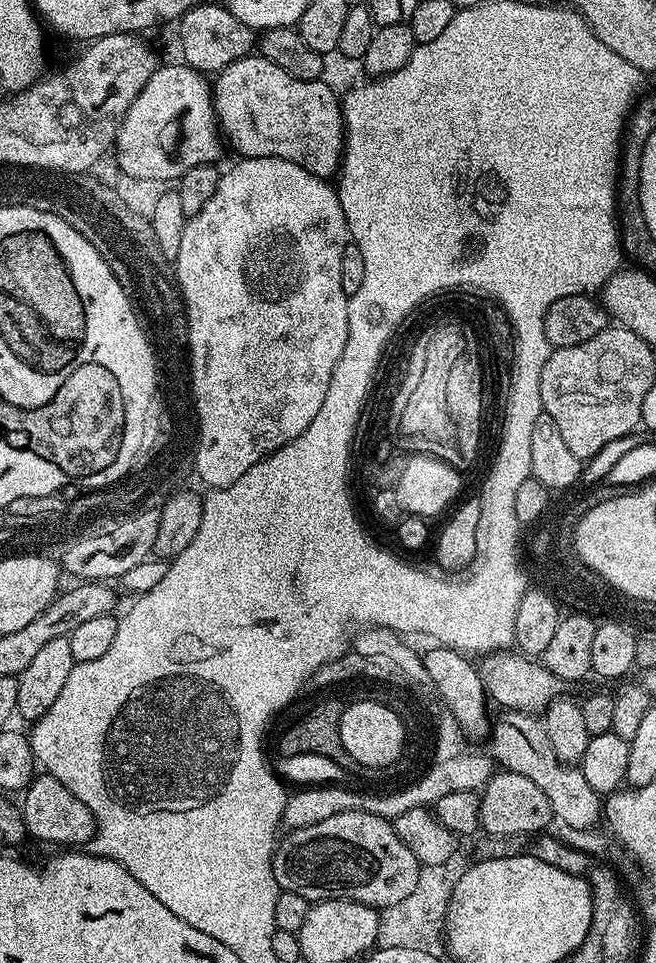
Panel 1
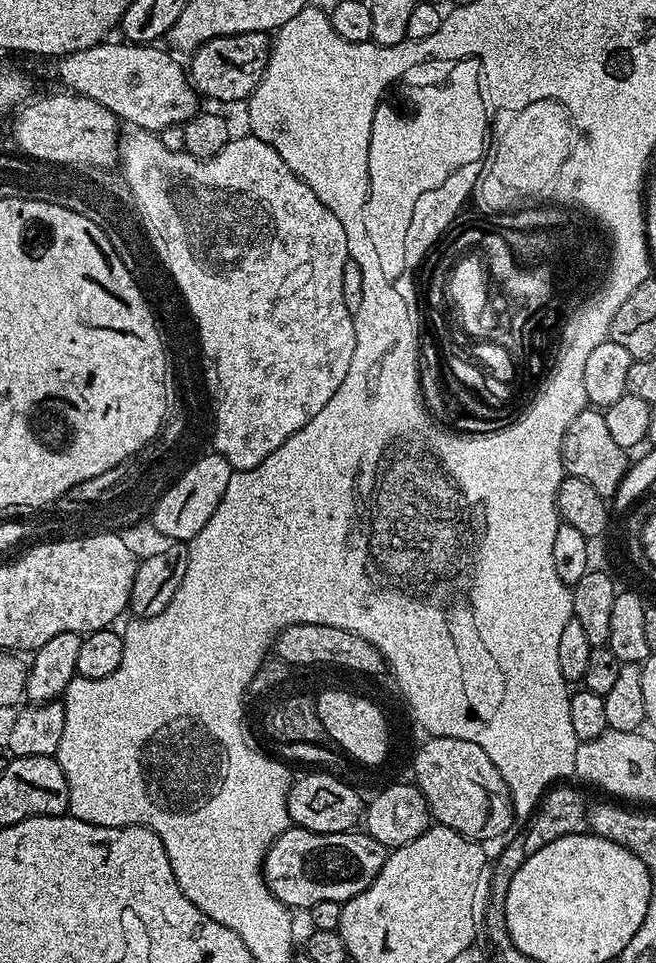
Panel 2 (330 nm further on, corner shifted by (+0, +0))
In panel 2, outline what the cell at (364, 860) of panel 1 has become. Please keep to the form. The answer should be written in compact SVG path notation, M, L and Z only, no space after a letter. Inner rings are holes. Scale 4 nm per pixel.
M289 826L264 856L264 881L268 889L289 909L311 910L318 902L338 902L362 894L378 878L389 849L363 830L318 834Z

